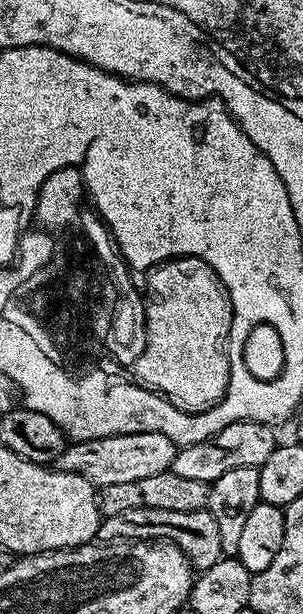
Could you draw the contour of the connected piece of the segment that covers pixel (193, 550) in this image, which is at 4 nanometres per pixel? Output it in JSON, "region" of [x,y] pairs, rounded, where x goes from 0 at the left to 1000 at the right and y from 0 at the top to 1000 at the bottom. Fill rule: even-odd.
{"region":[[[409,831],[409,837],[370,837],[340,845],[320,878],[337,883],[426,883],[492,879],[578,886],[617,906],[644,927],[663,928],[736,910],[726,889],[726,857],[690,831],[611,834],[607,831]]]}

